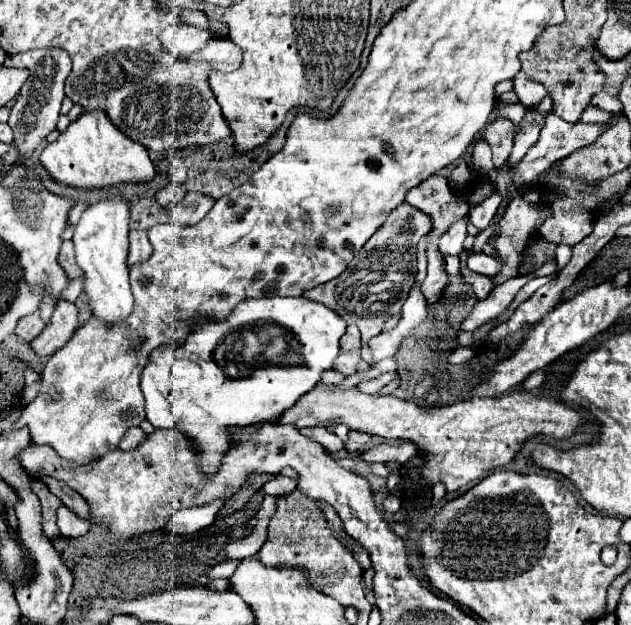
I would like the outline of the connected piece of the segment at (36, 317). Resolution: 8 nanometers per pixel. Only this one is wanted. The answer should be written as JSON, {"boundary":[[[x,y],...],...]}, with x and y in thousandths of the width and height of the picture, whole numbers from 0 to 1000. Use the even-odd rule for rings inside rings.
{"boundary":[[[54,499],[54,502],[44,502],[38,509],[32,509],[29,522],[25,522],[25,534],[32,541],[38,541],[41,547],[48,547],[51,541],[60,538],[60,531],[70,525],[70,515],[63,509],[63,499]]]}

